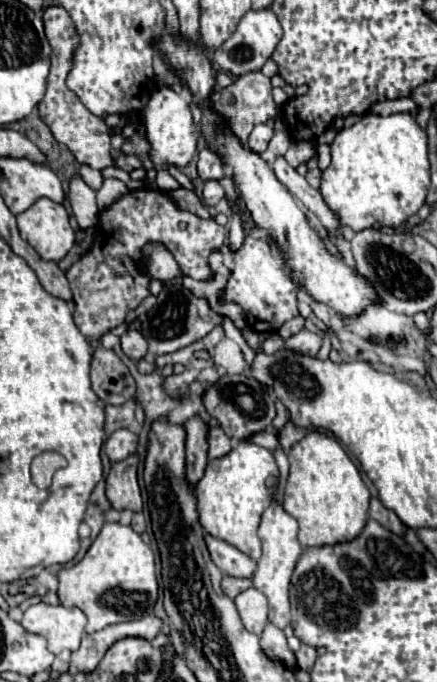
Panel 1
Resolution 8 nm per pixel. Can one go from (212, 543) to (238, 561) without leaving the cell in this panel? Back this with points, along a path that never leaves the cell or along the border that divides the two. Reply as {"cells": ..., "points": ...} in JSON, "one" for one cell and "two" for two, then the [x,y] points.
{"cells":"one","points":[[240,559]]}

